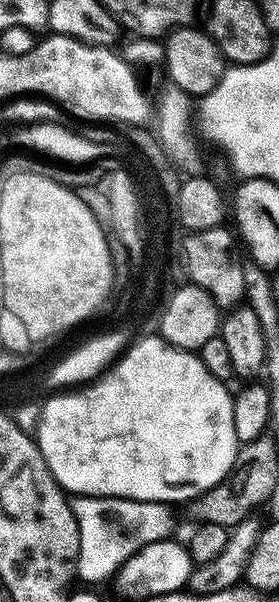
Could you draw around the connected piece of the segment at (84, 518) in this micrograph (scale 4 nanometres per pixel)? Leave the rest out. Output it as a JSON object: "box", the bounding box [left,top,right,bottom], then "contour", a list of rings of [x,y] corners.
{"box":[71,496,177,581],"contour":[[[74,496],[71,501],[73,514],[79,527],[79,559],[77,577],[85,581],[105,581],[116,574],[121,565],[131,559],[143,547],[156,541],[163,541],[174,536],[173,528],[177,521],[168,504],[160,501],[129,501],[126,497],[82,497]]]}

